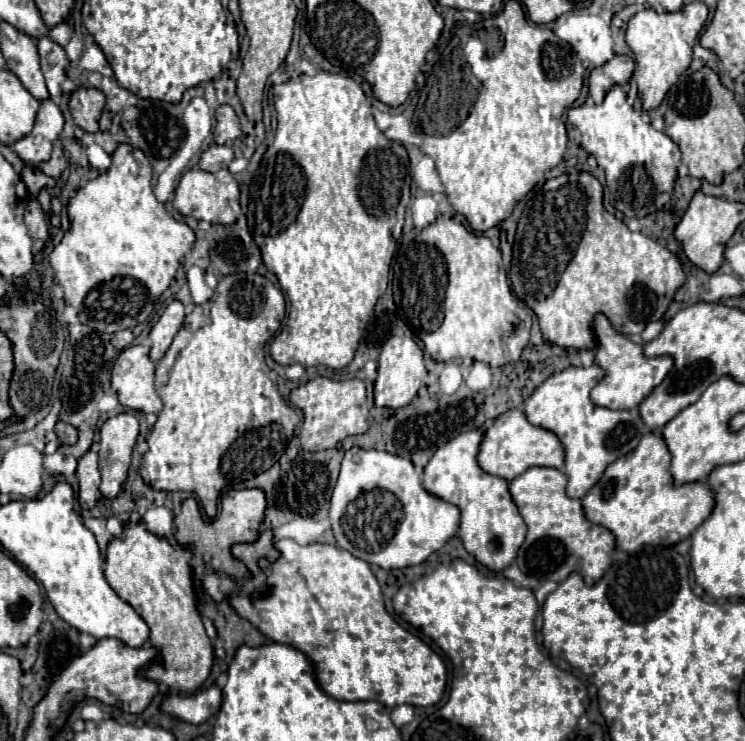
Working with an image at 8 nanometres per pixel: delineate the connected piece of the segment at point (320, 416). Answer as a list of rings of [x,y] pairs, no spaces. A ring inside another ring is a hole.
[[[316,377],[290,393],[290,403],[304,413],[304,423],[300,429],[300,443],[308,453],[334,449],[342,439],[360,435],[368,431],[368,405],[366,405],[366,385],[360,379],[332,381],[326,377]]]

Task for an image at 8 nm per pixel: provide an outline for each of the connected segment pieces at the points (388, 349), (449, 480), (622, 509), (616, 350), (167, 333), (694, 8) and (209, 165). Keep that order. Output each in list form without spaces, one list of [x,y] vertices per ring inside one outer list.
[[[390,337],[384,343],[382,353],[380,353],[378,379],[374,383],[376,407],[390,407],[390,409],[406,407],[416,397],[424,377],[426,377],[426,367],[424,367],[422,349],[410,337]]]
[[[474,427],[442,445],[424,469],[424,487],[428,493],[460,507],[462,519],[458,535],[466,551],[488,569],[502,571],[516,559],[518,549],[524,543],[526,523],[508,491],[508,481],[480,469],[476,457],[482,437],[484,433]]]
[[[660,431],[642,437],[636,449],[608,465],[602,479],[582,499],[588,521],[610,529],[622,551],[636,553],[648,545],[676,545],[690,537],[694,529],[710,517],[714,509],[714,491],[702,483],[674,485],[670,473],[670,451]]]
[[[596,315],[594,319],[594,333],[598,337],[596,347],[596,363],[606,371],[604,379],[592,389],[590,397],[596,405],[608,407],[608,409],[636,409],[656,385],[664,381],[668,371],[672,369],[674,361],[668,355],[662,357],[646,357],[644,347],[640,343],[634,343],[626,335],[620,335],[614,331],[606,315]]]
[[[172,301],[150,331],[150,339],[152,339],[150,359],[152,361],[160,361],[164,357],[164,353],[172,345],[172,339],[180,331],[182,323],[184,323],[184,305],[180,301]]]
[[[694,1],[676,13],[656,13],[654,9],[642,9],[628,21],[626,43],[634,53],[634,79],[638,83],[638,97],[646,111],[656,109],[670,87],[688,69],[692,61],[692,47],[706,19],[708,7],[702,1]]]
[[[213,131],[213,140],[208,149],[206,151],[202,151],[202,155],[200,155],[200,163],[198,163],[198,167],[200,169],[204,169],[204,171],[210,171],[210,173],[216,173],[216,171],[220,171],[220,169],[226,169],[228,167],[228,163],[234,159],[234,151],[230,149],[230,147],[224,147],[224,145],[218,145],[216,141],[214,141],[214,131]]]

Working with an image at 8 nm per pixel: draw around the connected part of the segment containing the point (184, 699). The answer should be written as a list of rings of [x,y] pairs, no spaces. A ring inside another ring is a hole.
[[[212,685],[208,689],[198,691],[196,695],[170,695],[162,703],[162,711],[176,715],[182,721],[200,725],[208,721],[212,715],[216,715],[220,705],[222,705],[222,691],[220,687]]]

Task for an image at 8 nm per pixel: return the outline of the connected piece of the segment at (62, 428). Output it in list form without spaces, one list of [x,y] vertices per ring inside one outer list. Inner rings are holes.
[[[58,421],[58,425],[56,425],[56,435],[58,435],[62,445],[74,445],[78,441],[76,427],[72,427],[68,423],[62,423],[62,421]]]

